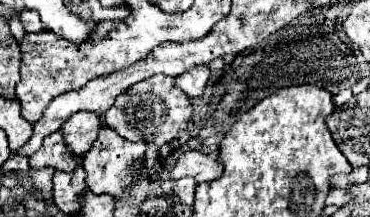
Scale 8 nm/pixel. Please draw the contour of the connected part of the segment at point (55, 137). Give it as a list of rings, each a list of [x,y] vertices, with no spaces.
[[[61,131],[51,133],[43,141],[43,147],[37,153],[33,153],[29,159],[31,159],[33,169],[53,167],[53,169],[59,169],[59,171],[69,171],[69,169],[77,169],[79,163],[81,163],[79,155],[75,155],[69,147],[65,147]]]

